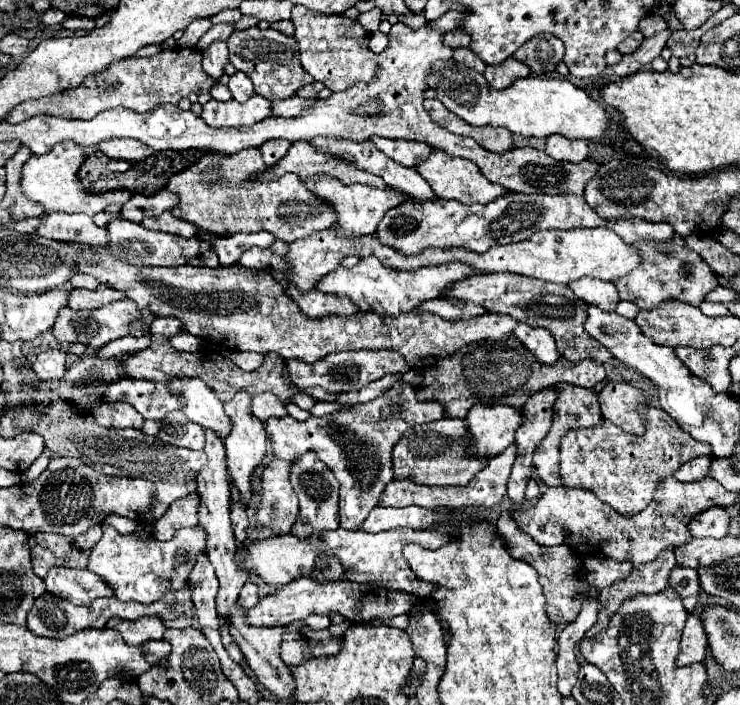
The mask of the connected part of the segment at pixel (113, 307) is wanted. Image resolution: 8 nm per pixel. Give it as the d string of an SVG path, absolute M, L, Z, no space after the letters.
M124 299L124 301L116 301L116 303L110 303L110 305L104 305L100 309L92 309L92 311L72 311L70 307L62 309L54 327L52 327L52 333L58 341L66 341L66 343L84 343L84 345L90 345L90 347L104 347L106 343L114 341L114 339L120 339L120 337L128 337L130 335L130 321L134 319L144 319L148 325L150 321L154 319L150 313L140 313L136 303L132 299Z

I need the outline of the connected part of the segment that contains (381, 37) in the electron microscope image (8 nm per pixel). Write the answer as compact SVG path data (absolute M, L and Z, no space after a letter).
M380 30L375 31L369 38L369 48L376 54L380 54L388 46L388 35Z

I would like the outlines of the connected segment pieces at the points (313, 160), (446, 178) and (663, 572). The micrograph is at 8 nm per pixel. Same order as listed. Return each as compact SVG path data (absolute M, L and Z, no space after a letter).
M300 141L292 143L284 159L276 163L276 167L268 167L264 173L254 175L252 179L258 181L272 181L280 179L284 173L296 173L298 177L312 177L312 175L332 175L334 179L340 179L344 185L362 183L370 187L386 187L384 181L372 173L356 169L352 163L344 159L336 159L332 155L322 155L310 143Z
M432 145L432 149L434 151L428 155L428 159L416 163L416 171L430 183L430 187L436 193L438 199L454 199L454 201L462 201L462 203L472 205L472 203L494 201L494 199L498 199L506 193L504 187L500 187L496 183L490 183L472 161L446 155L446 151L436 149L434 145Z
M674 549L662 551L654 561L634 567L632 575L628 575L628 579L622 579L620 583L612 583L612 587L608 587L608 591L600 591L600 599L604 599L604 613L600 609L598 621L585 633L585 636L592 637L606 629L610 615L620 607L620 603L624 599L634 597L634 595L650 595L650 593L658 593L658 591L666 589L668 575L674 565L676 565Z

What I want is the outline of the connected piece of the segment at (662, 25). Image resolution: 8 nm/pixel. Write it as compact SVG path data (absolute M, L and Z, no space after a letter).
M651 14L639 23L639 31L645 36L650 37L668 28L667 23L661 16Z

